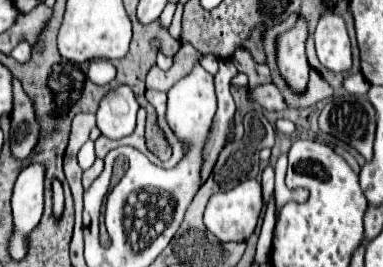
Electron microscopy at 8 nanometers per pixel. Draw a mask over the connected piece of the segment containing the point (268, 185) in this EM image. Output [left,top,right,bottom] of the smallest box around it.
[261,166,274,208]

